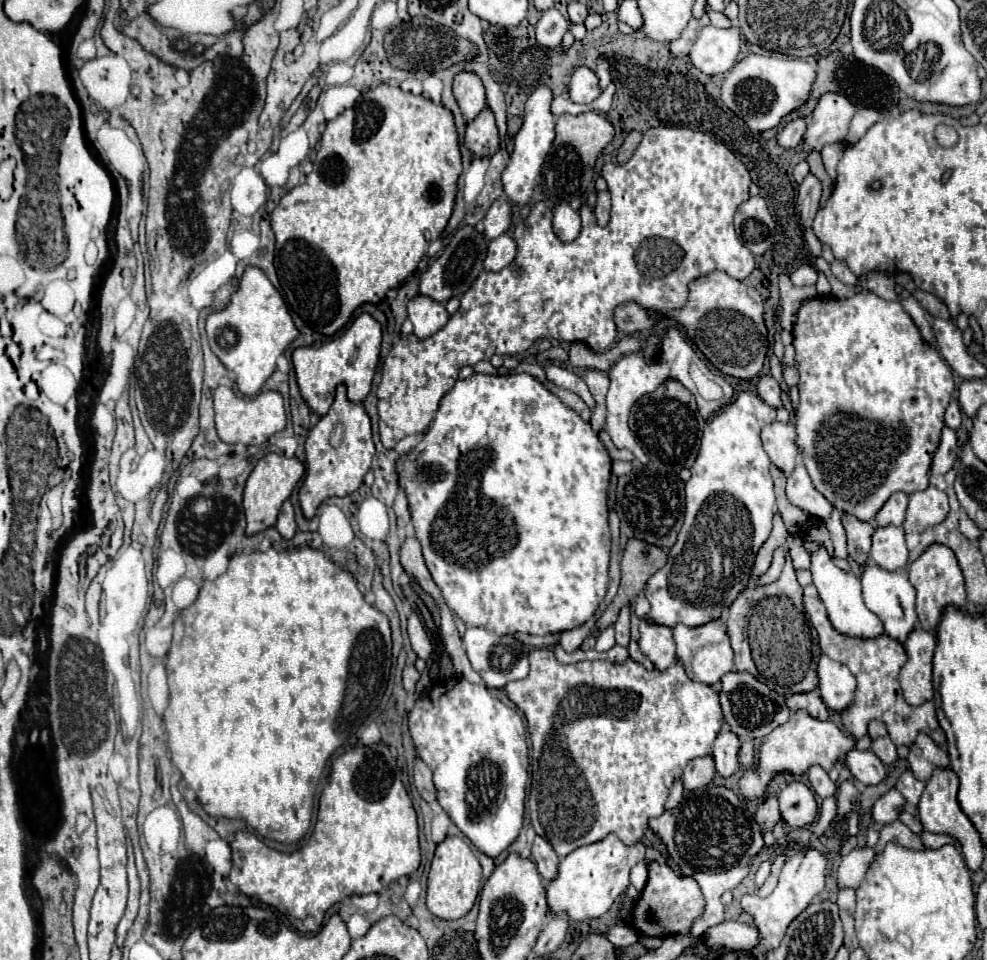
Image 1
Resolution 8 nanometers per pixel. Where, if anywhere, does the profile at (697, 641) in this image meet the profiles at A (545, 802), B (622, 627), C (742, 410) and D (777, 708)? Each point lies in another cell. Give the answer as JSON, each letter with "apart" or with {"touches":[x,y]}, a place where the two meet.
{"A":{"touches":[692,679]},"B":"apart","C":{"touches":[697,626]},"D":{"touches":[723,675]}}

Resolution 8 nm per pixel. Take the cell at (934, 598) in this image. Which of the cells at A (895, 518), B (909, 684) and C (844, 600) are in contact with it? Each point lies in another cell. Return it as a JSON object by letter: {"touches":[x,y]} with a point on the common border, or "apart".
{"A":"apart","B":{"touches":[925,629]},"C":"apart"}

